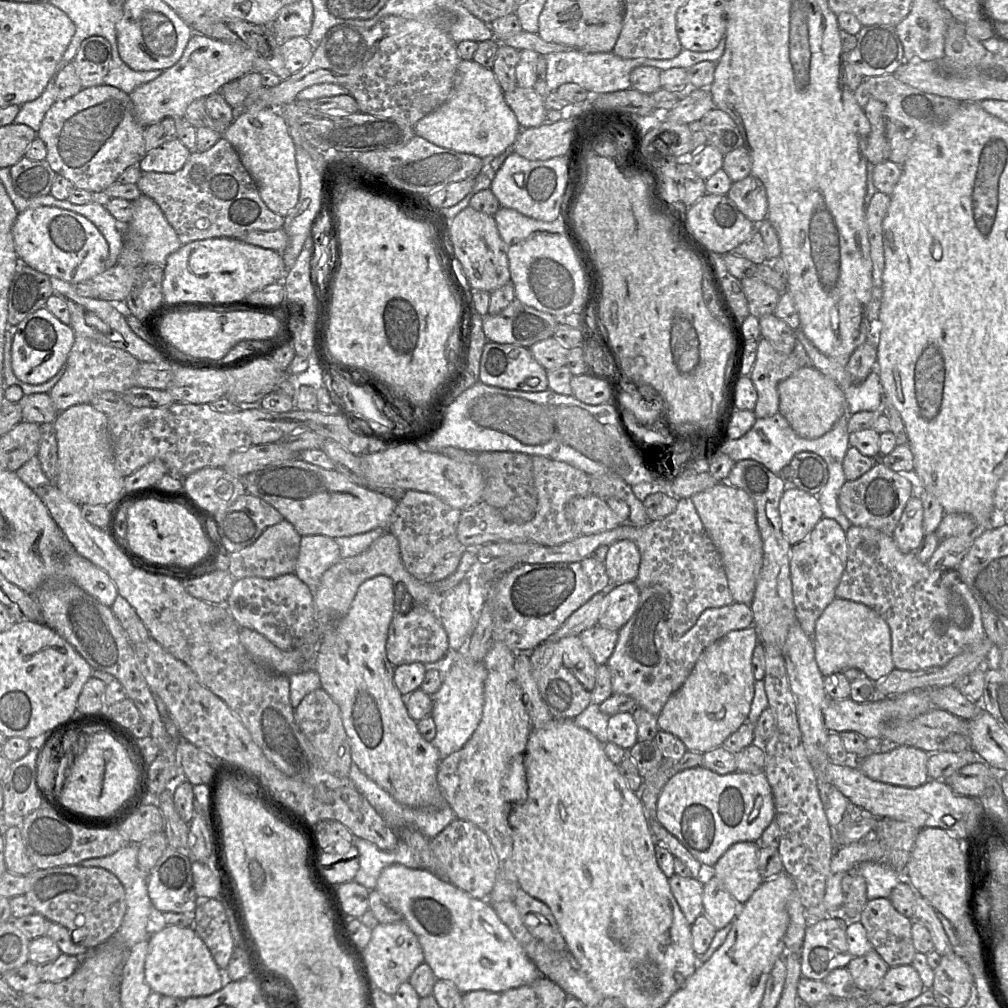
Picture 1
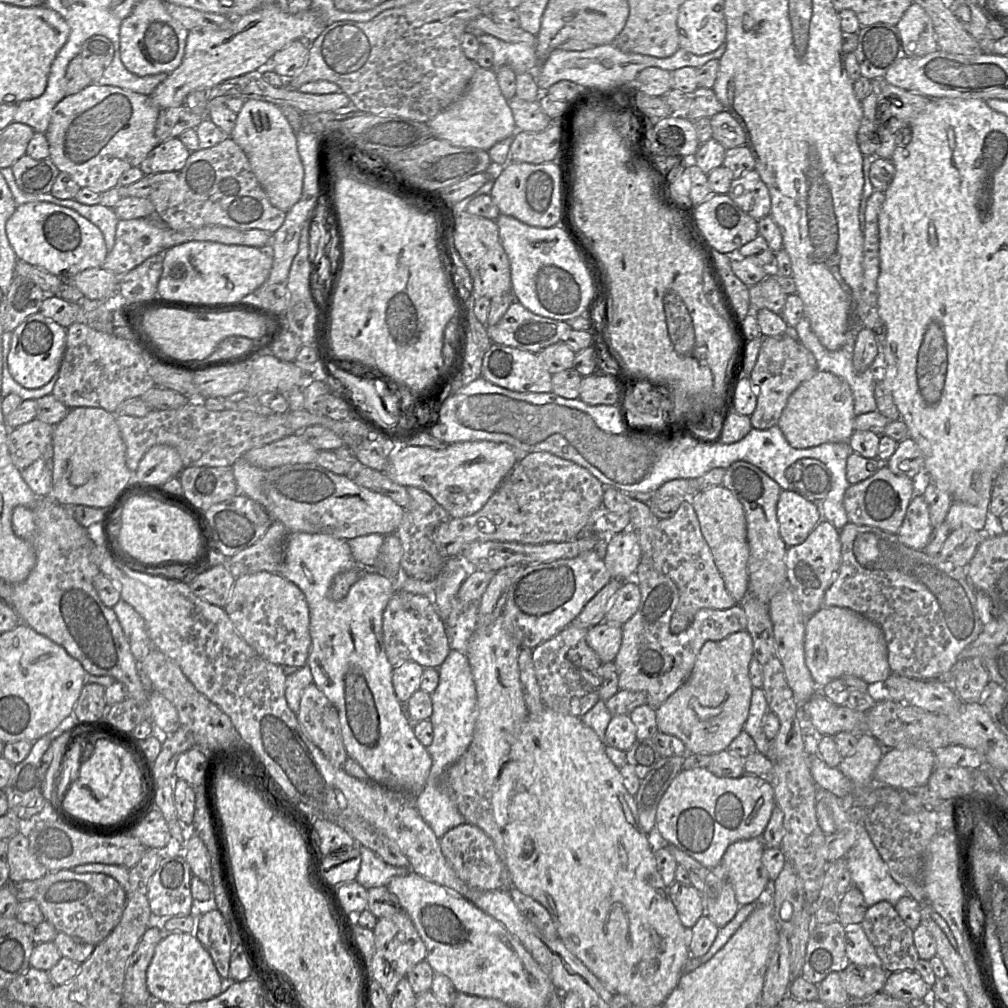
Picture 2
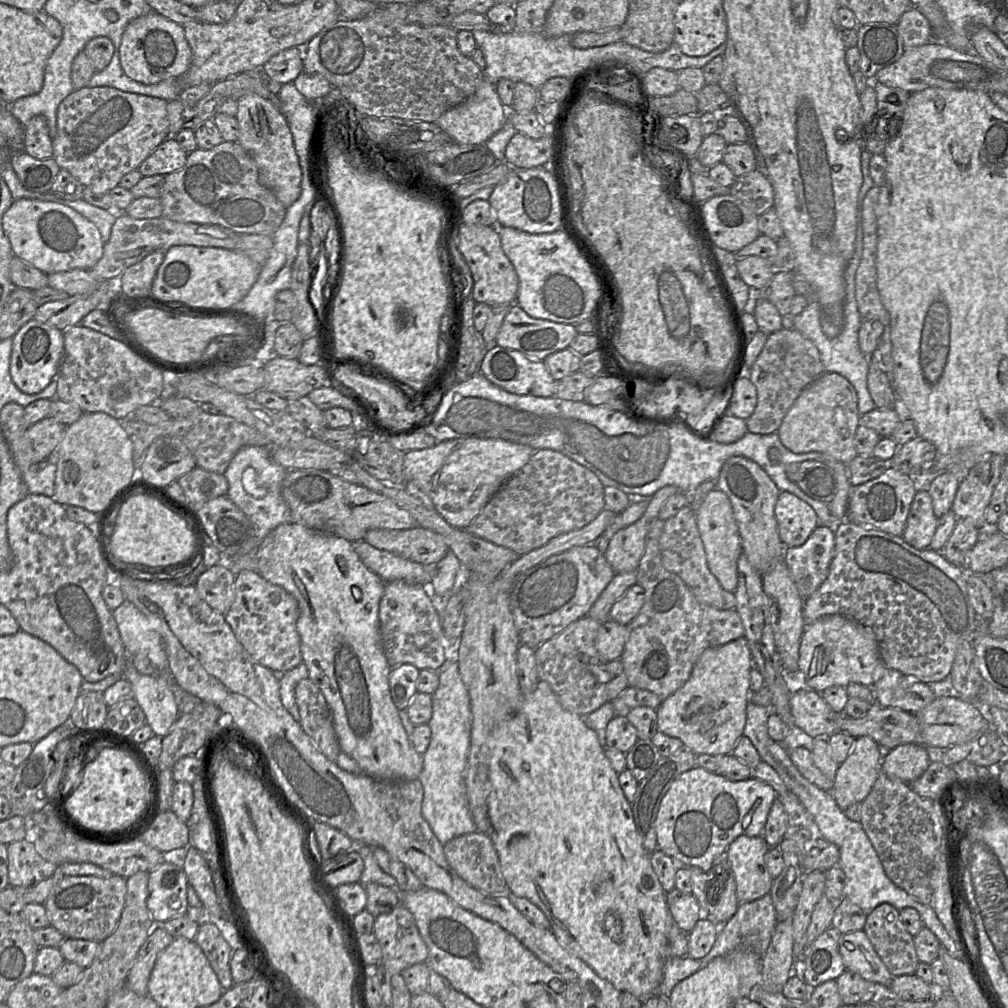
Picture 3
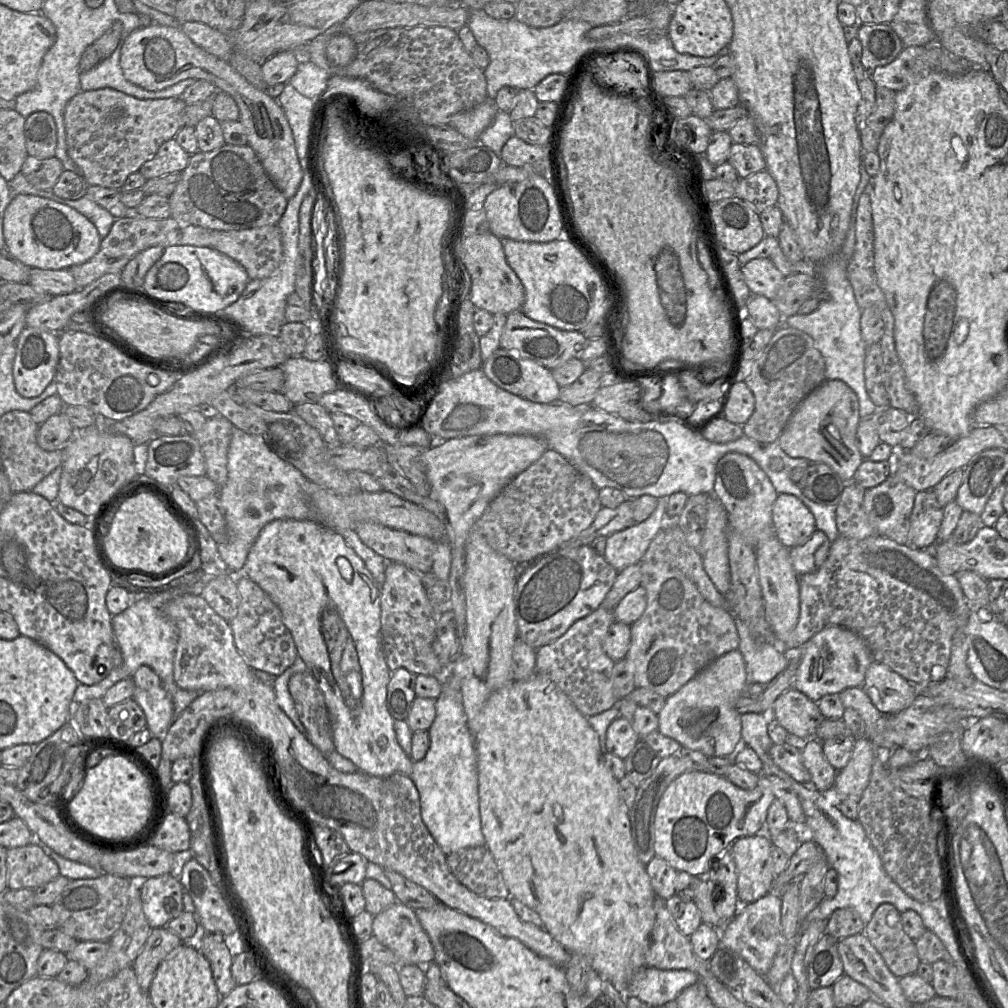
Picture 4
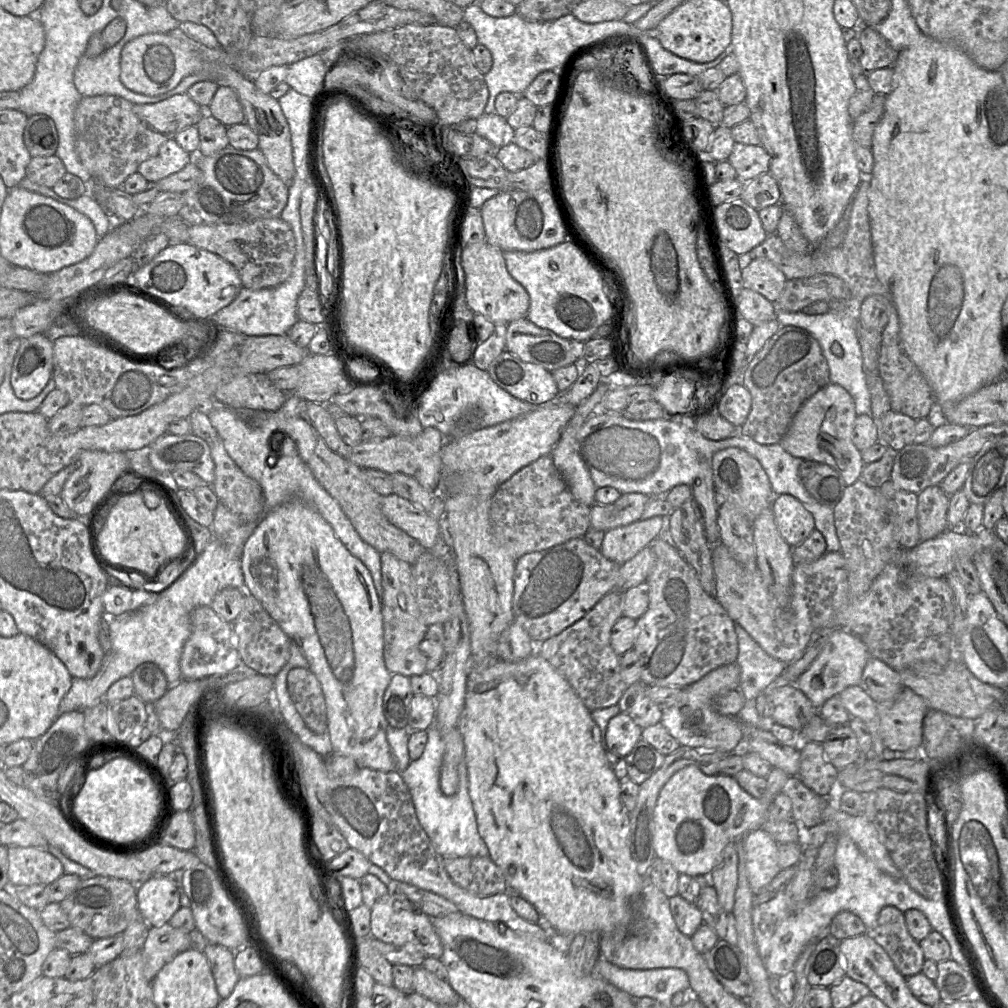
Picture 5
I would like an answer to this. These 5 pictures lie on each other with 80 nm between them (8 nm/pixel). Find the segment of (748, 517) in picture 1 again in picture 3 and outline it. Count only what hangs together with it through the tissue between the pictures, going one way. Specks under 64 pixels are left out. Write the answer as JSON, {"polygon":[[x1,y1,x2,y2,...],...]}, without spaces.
{"polygon":[[717,488,711,490,697,510,696,520,709,570,724,590,733,593,738,583,737,561,743,550,738,526,727,495]]}

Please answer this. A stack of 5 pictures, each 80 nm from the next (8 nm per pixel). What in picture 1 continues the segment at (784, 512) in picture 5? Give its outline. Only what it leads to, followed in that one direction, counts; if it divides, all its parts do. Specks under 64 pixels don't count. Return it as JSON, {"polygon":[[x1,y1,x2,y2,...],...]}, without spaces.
{"polygon":[[798,488,784,491,779,515,781,532,791,546,806,538,823,517,818,499]]}

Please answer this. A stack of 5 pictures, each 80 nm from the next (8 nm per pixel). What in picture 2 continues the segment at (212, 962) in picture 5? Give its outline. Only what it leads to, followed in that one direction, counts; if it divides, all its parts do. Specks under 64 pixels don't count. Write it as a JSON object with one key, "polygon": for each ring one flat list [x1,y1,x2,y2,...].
{"polygon":[[193,899,193,915,196,917,194,935,211,955,221,978,230,979,232,936,221,912,208,905]]}

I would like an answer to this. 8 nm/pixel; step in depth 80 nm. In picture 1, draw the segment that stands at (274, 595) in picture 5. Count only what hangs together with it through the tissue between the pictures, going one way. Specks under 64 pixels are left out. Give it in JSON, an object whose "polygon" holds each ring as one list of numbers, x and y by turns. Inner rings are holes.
{"polygon":[[318,534,302,536,296,569,294,573,310,588,310,590,313,593,313,600,314,593,316,592,320,585,322,575,327,569,329,569,332,565,337,563,340,559,341,559,340,548,333,538,326,535],[377,575,364,581,358,588,347,613,322,634,316,655,316,671,320,676,321,688,338,704,344,729,351,747,352,762,387,791,398,803,411,807,449,805,441,794,437,773,441,762,437,748,426,741,418,730,417,722,407,711,406,697,394,683,394,666,386,655,388,628,395,614,395,592,389,576]]}

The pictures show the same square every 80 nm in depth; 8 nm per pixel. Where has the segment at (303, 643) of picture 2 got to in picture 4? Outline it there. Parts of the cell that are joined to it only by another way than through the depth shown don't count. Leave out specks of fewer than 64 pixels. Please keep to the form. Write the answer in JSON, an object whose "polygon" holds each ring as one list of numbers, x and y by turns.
{"polygon":[[242,573,236,575,236,583,240,604,236,617,229,622,234,644,251,668,279,676,298,656,293,636,282,621,279,607,258,584]]}

